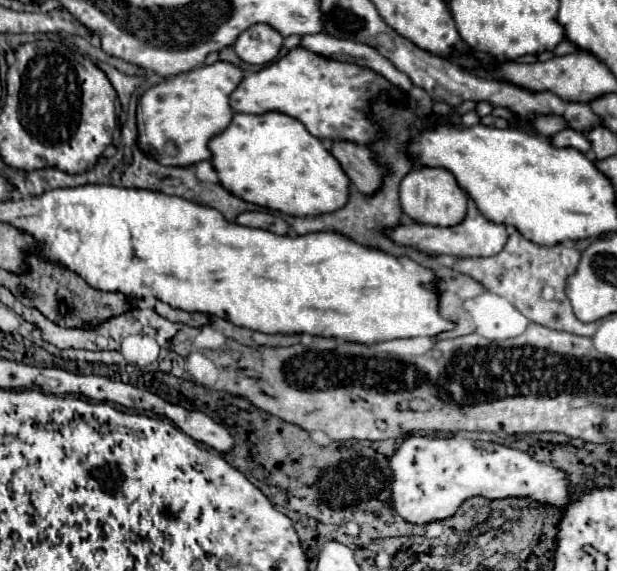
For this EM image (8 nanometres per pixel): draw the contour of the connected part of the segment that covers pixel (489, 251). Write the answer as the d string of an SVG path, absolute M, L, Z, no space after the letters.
M469 201L467 217L455 227L433 227L433 225L409 225L407 223L405 227L397 227L397 231L393 231L393 239L397 239L397 243L401 243L401 245L411 245L421 251L435 253L435 255L457 255L457 257L497 255L497 251L501 251L501 247L505 247L507 237L509 237L507 227L487 221L479 213L479 209L475 207L473 201Z

